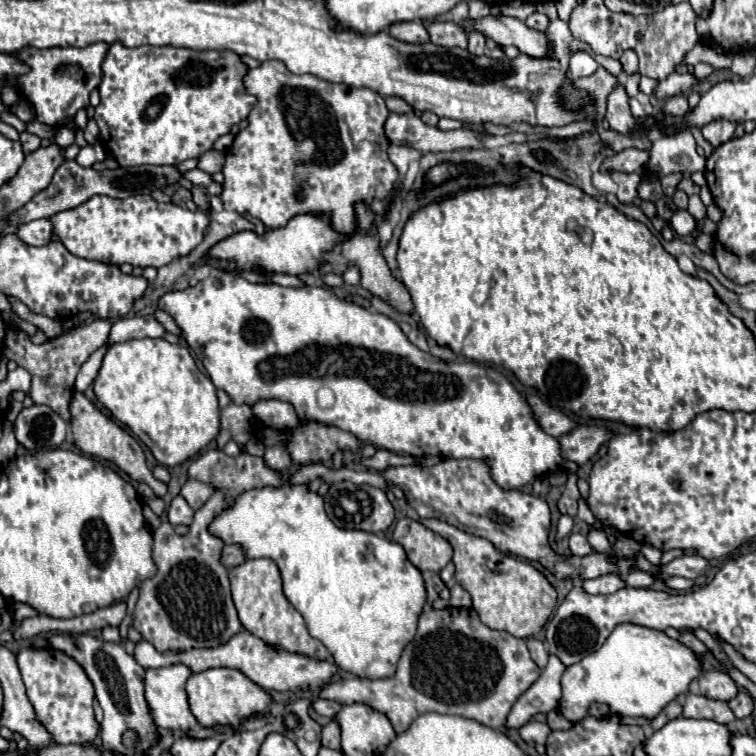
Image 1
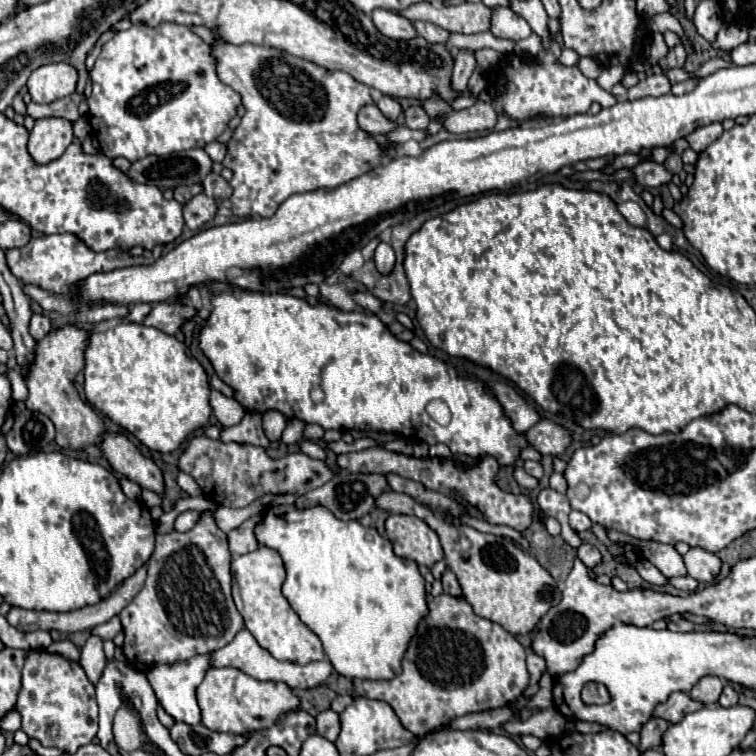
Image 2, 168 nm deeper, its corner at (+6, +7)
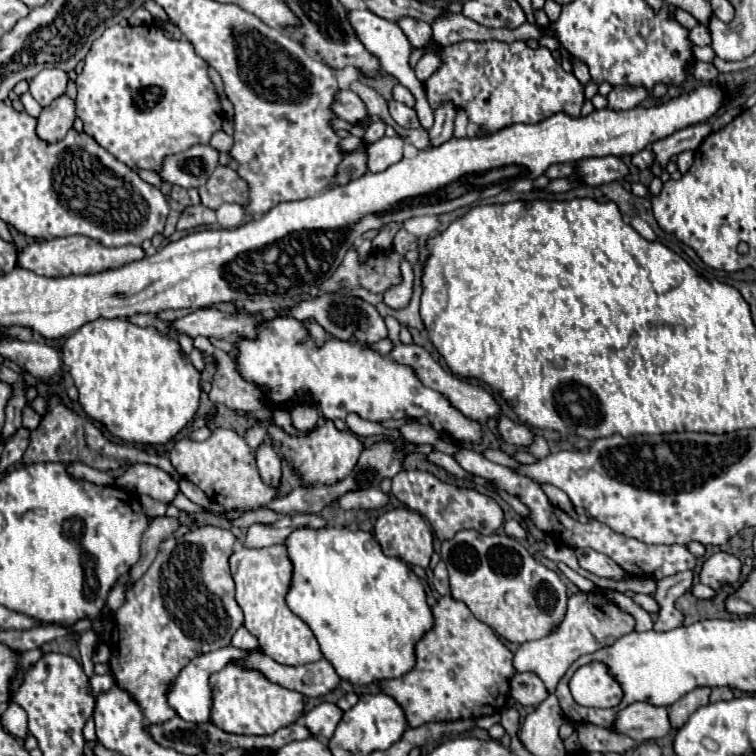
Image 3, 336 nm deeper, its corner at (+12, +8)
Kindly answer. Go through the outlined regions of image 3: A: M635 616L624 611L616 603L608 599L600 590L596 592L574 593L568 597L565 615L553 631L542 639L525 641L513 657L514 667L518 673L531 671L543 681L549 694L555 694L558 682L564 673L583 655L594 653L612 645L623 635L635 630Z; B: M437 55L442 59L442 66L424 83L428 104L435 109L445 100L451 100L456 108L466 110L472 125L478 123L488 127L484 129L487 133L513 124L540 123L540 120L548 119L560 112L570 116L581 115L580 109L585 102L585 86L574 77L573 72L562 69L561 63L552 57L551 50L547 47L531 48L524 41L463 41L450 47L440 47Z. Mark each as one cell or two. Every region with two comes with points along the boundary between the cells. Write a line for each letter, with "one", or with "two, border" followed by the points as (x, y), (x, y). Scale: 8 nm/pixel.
A: one
B: one

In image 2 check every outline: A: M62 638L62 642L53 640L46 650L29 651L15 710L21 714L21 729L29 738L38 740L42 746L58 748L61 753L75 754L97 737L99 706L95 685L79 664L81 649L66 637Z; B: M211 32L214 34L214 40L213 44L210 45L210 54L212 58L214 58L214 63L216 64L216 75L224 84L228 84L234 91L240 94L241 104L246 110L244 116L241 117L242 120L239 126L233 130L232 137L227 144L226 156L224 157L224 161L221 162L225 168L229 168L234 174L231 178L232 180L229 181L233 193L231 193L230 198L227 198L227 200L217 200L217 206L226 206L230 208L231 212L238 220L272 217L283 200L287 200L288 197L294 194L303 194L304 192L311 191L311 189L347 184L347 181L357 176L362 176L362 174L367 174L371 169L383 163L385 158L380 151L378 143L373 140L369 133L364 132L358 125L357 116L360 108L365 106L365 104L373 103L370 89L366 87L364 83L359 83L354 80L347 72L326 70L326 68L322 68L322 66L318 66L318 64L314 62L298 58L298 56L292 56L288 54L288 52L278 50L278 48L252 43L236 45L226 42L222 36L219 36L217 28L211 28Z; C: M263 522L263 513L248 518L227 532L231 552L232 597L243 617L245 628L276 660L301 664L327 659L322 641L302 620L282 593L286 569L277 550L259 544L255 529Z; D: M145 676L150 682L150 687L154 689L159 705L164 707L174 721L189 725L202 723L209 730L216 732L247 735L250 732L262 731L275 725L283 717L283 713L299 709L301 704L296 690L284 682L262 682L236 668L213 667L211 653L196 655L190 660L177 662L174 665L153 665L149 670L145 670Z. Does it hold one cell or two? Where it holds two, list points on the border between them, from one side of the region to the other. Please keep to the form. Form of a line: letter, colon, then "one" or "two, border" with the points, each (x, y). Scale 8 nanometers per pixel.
A: two, border (46, 651), (62, 655), (78, 661)
B: one
C: two, border (260, 544), (252, 551), (232, 556)
D: two, border (213, 667), (203, 676), (196, 689), (201, 722)

